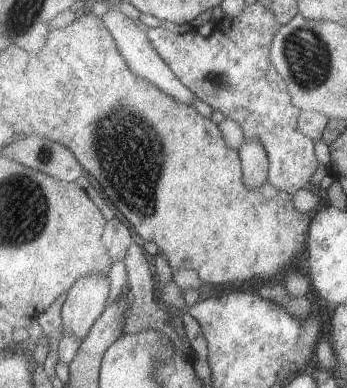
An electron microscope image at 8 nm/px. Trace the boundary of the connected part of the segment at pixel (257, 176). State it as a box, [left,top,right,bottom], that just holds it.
[239,139,270,189]

